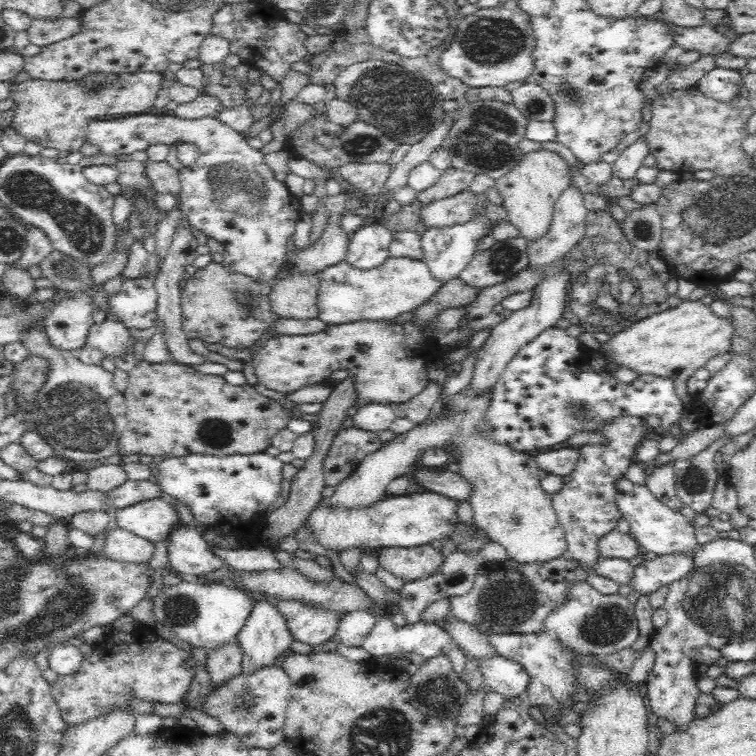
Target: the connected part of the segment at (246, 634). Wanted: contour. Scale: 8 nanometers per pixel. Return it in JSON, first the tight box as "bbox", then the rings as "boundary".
{"bbox":[236,598,294,674],"boundary":[[[266,598],[254,601],[252,612],[247,622],[240,627],[236,641],[242,645],[242,651],[244,651],[242,674],[252,674],[260,667],[274,665],[276,658],[294,642],[294,635],[288,629],[288,623],[278,611],[274,601]]]}

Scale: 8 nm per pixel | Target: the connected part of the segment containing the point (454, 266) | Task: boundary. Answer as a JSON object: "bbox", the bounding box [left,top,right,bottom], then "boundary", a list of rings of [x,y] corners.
{"bbox":[421,194,500,284],"boundary":[[[476,194],[476,197],[480,198],[481,202],[478,202],[478,206],[471,212],[470,218],[463,223],[458,223],[449,228],[434,227],[425,230],[421,236],[421,247],[423,250],[423,262],[426,263],[432,278],[435,278],[439,284],[448,284],[452,280],[459,278],[462,274],[462,270],[466,266],[470,266],[472,258],[478,251],[478,244],[484,236],[491,234],[492,229],[495,227],[498,221],[500,221],[492,210],[489,204],[485,206],[485,200],[487,196],[483,194]]]}

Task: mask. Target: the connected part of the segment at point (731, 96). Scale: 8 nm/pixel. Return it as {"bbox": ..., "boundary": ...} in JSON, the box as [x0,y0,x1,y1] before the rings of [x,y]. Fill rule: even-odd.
{"bbox":[697,68,743,103],"boundary":[[[716,68],[698,83],[697,88],[708,99],[720,103],[734,103],[743,90],[743,76],[734,70]]]}

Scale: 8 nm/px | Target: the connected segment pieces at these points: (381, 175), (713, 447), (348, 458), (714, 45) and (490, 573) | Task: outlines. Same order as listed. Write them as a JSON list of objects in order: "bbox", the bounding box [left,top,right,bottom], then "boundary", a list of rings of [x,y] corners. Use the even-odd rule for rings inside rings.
[{"bbox":[335,162,390,195],"boundary":[[[350,162],[344,166],[338,166],[335,170],[347,180],[353,189],[360,190],[364,195],[377,195],[380,192],[386,177],[390,172],[390,166],[386,163]]]},{"bbox":[672,436,727,513],"boundary":[[[722,436],[697,455],[672,462],[676,471],[676,494],[685,506],[697,513],[711,507],[718,477],[714,455],[726,442],[727,438]]]},{"bbox":[324,427,384,486],"boundary":[[[348,427],[338,432],[324,460],[326,486],[339,486],[370,454],[384,446],[375,433]]]},{"bbox":[668,24,731,56],"boundary":[[[668,24],[675,32],[675,44],[684,51],[700,51],[702,56],[722,55],[730,44],[731,38],[715,31],[710,24],[681,27]]]},{"bbox":[448,557,587,635],"boundary":[[[562,557],[532,564],[521,564],[512,559],[506,562],[490,561],[477,571],[468,594],[448,600],[451,603],[449,615],[462,623],[474,625],[487,635],[535,633],[544,626],[553,611],[567,602],[573,587],[587,579],[583,569]]]}]

